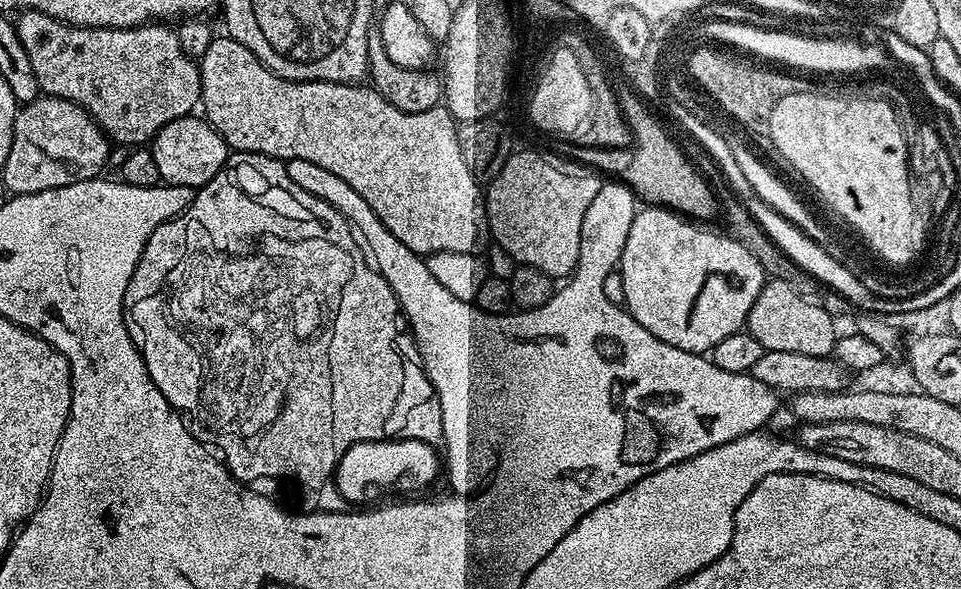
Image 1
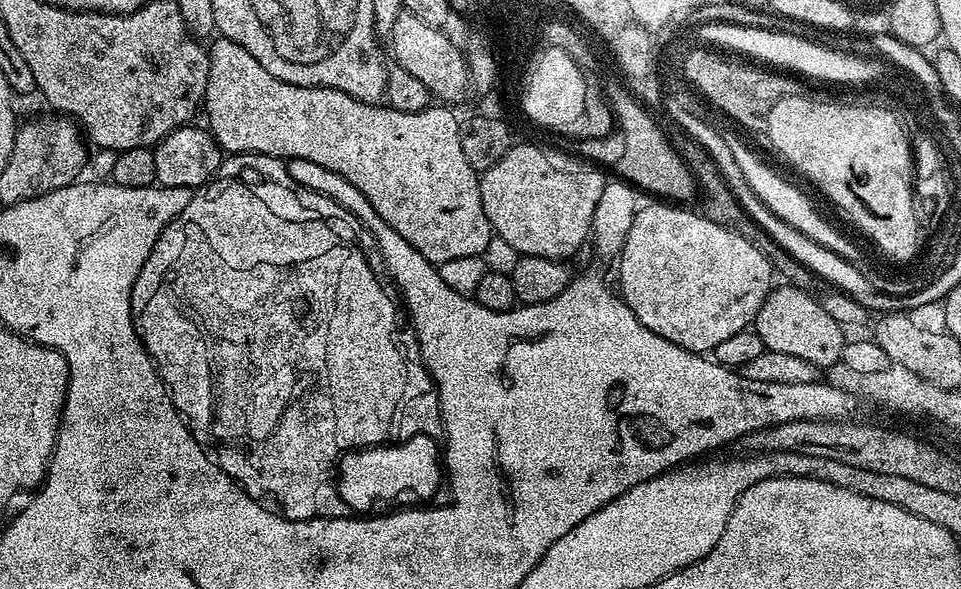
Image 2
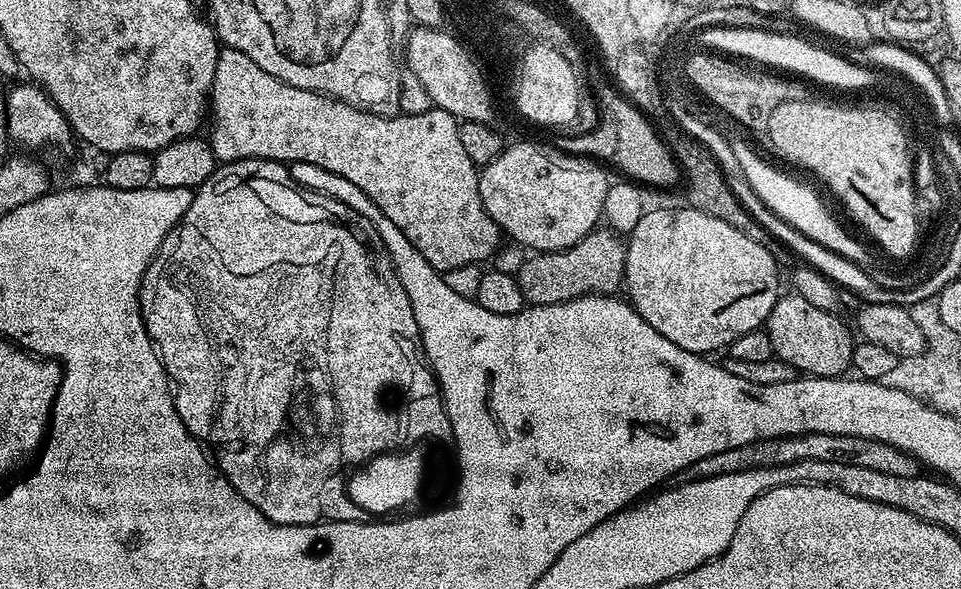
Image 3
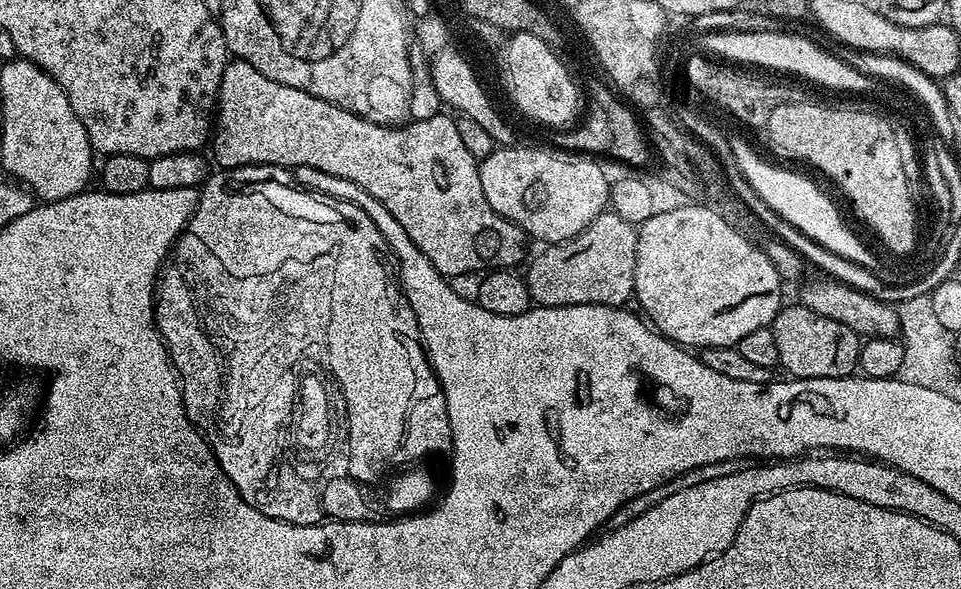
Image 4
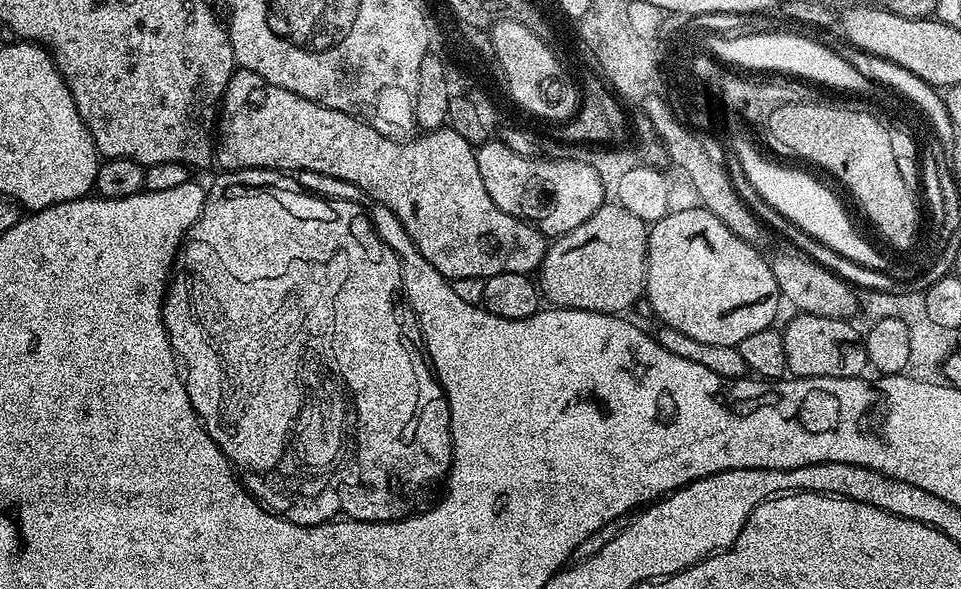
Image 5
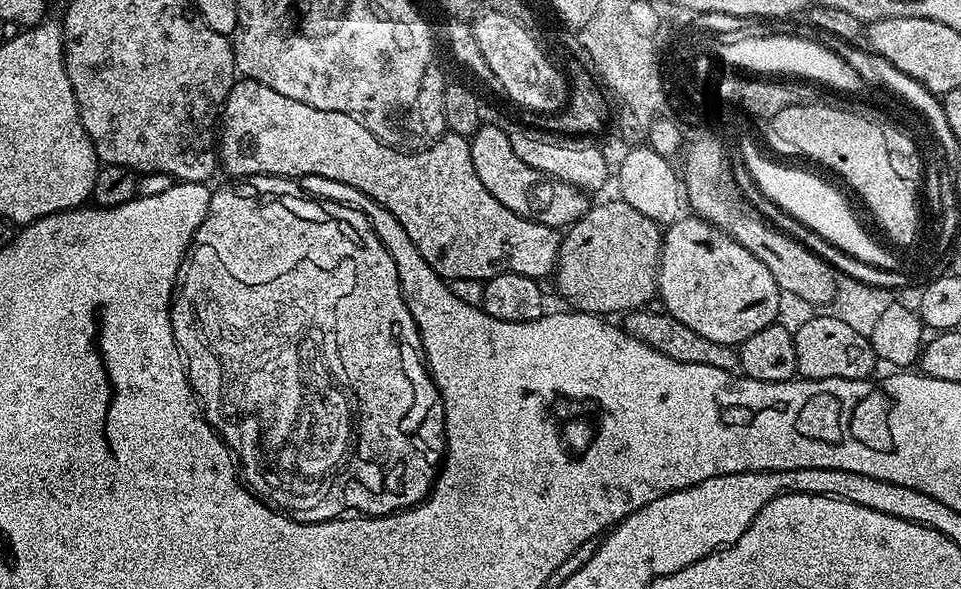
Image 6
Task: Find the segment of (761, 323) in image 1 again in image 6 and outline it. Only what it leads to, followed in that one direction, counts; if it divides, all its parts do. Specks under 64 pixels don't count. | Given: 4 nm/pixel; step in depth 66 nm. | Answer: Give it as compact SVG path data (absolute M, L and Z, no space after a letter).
M814 314L794 335L796 370L803 379L825 380L826 378L846 378L866 380L878 367L876 352L871 339L863 336L833 314Z

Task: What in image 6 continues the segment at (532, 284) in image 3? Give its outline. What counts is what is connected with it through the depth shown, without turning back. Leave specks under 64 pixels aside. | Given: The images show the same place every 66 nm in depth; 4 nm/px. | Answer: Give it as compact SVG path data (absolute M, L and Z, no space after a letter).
M613 198L601 204L593 203L584 216L563 233L560 253L556 259L554 281L565 305L577 312L590 312L593 316L611 317L611 312L627 314L643 309L658 292L656 276L660 272L660 246L662 228L646 214L634 210L624 200Z

